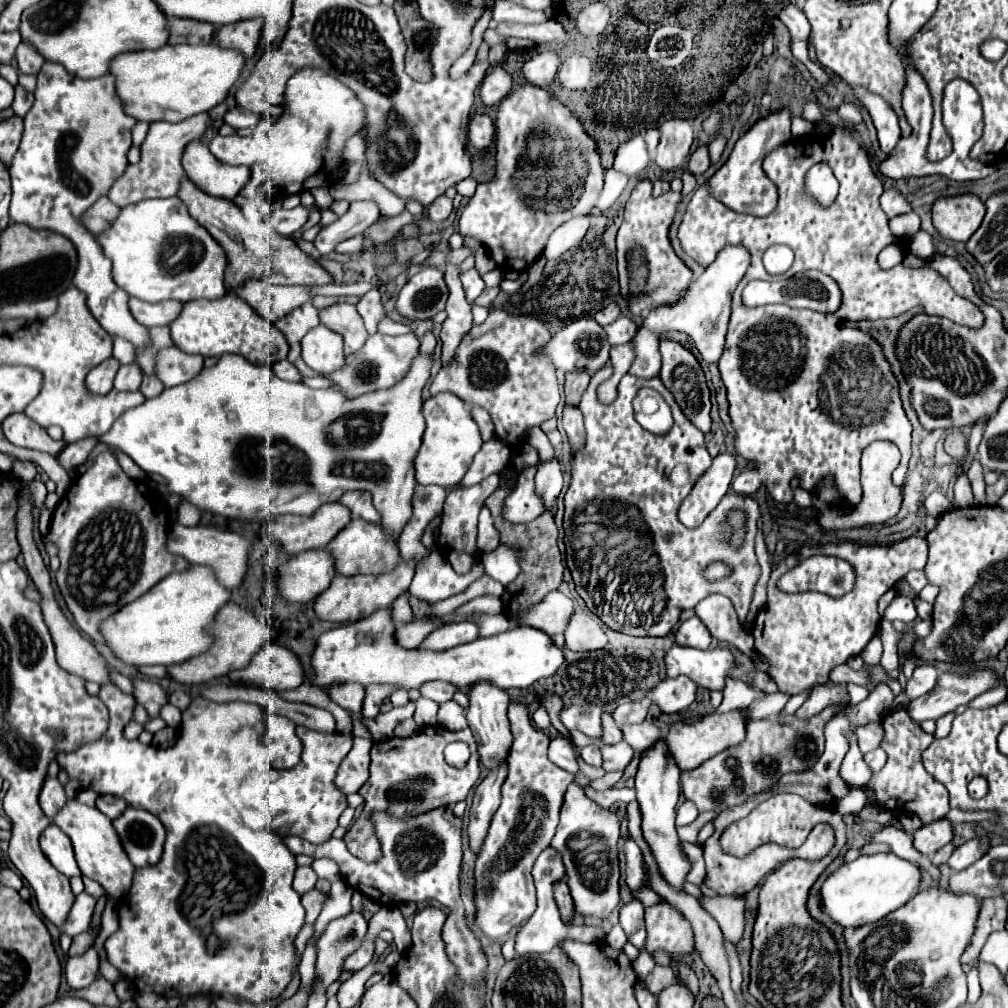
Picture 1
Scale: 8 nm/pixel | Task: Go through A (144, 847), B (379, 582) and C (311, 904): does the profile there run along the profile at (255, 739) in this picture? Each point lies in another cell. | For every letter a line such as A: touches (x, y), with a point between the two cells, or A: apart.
A: touches (162, 826)
B: apart
C: touches (304, 909)

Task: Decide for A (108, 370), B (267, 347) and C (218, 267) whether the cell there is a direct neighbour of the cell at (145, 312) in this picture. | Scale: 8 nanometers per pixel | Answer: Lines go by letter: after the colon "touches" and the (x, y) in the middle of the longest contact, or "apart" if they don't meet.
A: apart
B: touches (178, 314)
C: touches (156, 301)

